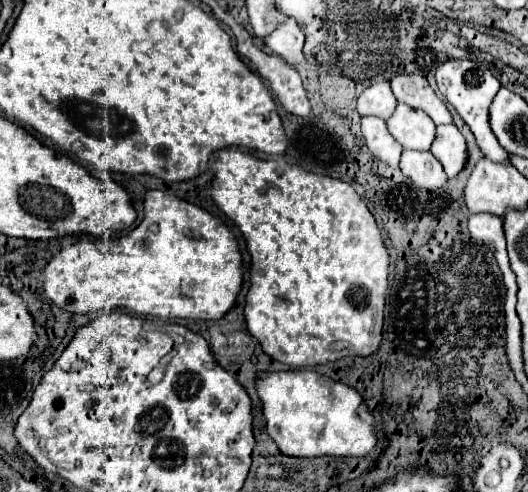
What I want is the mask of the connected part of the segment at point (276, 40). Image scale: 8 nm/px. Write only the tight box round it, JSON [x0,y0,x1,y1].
[266,20,306,66]

